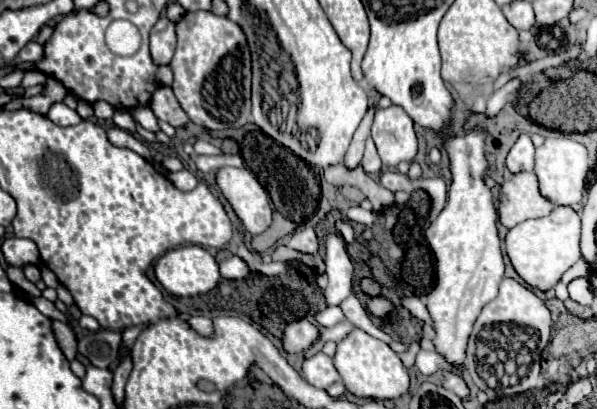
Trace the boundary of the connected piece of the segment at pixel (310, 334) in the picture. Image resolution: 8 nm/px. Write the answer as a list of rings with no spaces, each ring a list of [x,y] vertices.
[[[302,318],[302,320],[296,320],[286,326],[284,348],[286,348],[286,352],[300,354],[300,352],[308,350],[318,338],[320,338],[318,326],[314,322],[310,322],[308,318]]]

